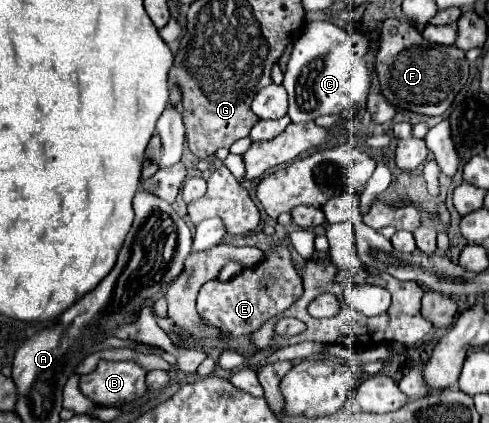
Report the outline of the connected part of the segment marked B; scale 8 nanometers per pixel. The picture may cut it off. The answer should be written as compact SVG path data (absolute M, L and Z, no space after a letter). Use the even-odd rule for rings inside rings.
M99 360L91 374L79 378L79 390L97 406L117 406L141 398L147 392L147 370L137 362Z

